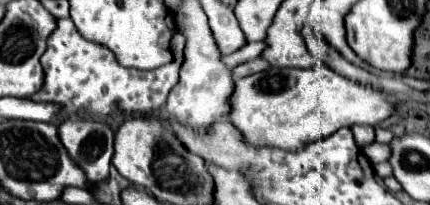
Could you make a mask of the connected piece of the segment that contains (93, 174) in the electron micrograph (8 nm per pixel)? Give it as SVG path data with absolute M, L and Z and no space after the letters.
M67 118L67 122L59 124L59 136L67 152L85 170L93 184L103 184L109 180L115 138L109 124L99 120Z

